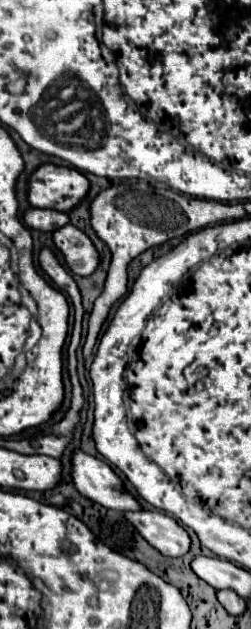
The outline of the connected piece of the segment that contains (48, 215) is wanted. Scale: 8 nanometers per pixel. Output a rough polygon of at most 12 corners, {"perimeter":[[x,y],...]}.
{"perimeter":[[34,209],[24,213],[30,229],[54,231],[68,223],[68,215],[54,209]]}

